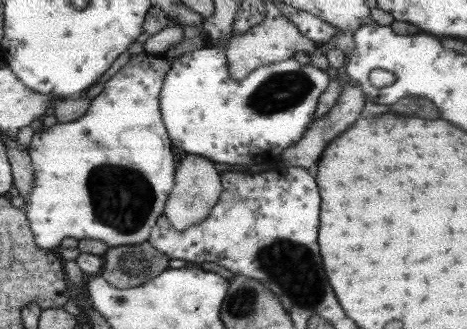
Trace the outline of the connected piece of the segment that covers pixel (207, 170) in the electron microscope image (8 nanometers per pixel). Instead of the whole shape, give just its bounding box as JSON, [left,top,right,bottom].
[164,155,224,231]

